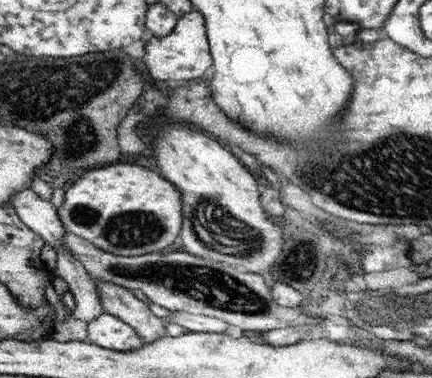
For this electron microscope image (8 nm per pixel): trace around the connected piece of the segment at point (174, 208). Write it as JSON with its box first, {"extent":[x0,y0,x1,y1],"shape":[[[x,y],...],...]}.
{"extent":[57,164,182,256],"shape":[[[134,164],[92,170],[68,183],[57,213],[66,232],[117,256],[159,253],[176,242],[182,228],[180,192],[160,174]]]}

